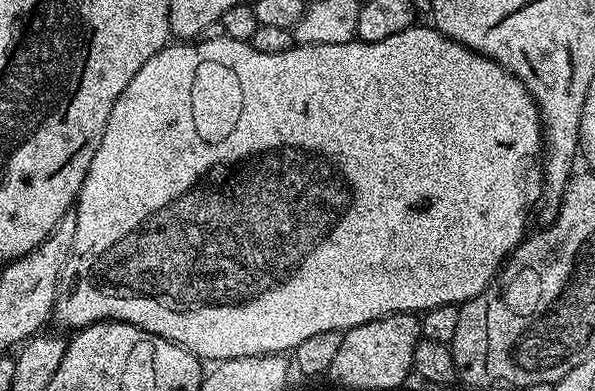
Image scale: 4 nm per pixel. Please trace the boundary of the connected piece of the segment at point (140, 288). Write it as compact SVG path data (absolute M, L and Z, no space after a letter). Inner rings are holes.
M417 23L406 31L398 31L398 35L390 35L390 39L381 41L361 41L353 39L344 43L326 43L318 45L293 44L286 51L278 51L278 55L265 55L263 51L254 51L247 41L235 41L223 35L212 37L209 41L197 40L195 43L169 43L162 51L158 51L142 67L138 67L138 75L126 83L126 91L118 95L114 103L114 111L110 111L110 119L106 123L106 135L102 135L102 143L98 151L94 151L94 159L90 159L90 167L86 171L86 179L76 198L74 212L74 247L70 259L66 259L66 267L60 276L60 288L56 295L56 305L52 309L51 320L65 325L68 331L79 331L99 321L128 321L134 327L144 329L148 333L158 335L167 341L173 341L188 349L198 359L208 363L219 363L238 359L239 357L263 357L266 353L277 355L295 351L302 339L310 339L310 335L318 335L318 331L347 331L362 323L370 323L374 319L382 319L395 313L423 314L434 307L455 305L474 299L487 289L488 284L496 278L505 261L520 246L526 236L524 228L528 225L528 172L532 164L537 164L542 153L542 122L540 109L532 98L528 88L515 77L509 69L503 69L497 61L468 49L462 43L452 41L445 33L439 33L431 24Z

